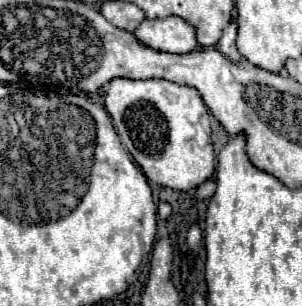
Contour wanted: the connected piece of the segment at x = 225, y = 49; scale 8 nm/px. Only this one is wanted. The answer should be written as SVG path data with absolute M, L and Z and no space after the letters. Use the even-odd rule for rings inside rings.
M233 19L233 21L225 27L223 37L221 37L221 41L219 41L219 51L221 51L225 57L229 57L231 61L239 61L239 59L241 59L241 55L239 55L239 51L237 51L237 47L235 47L235 39L237 39L237 19Z

